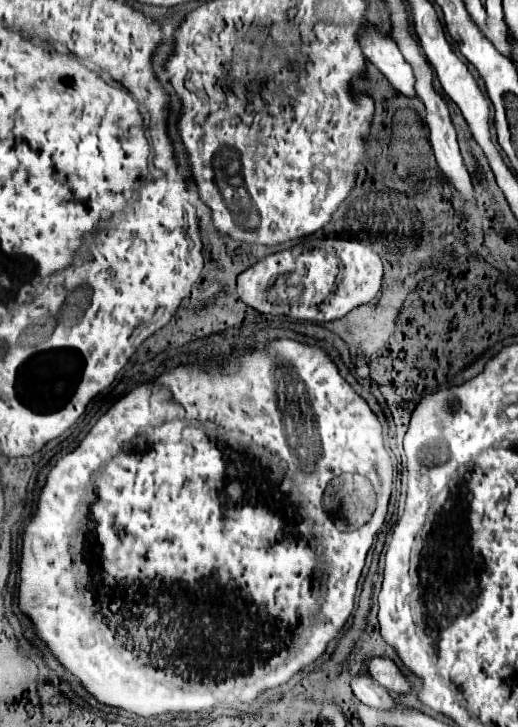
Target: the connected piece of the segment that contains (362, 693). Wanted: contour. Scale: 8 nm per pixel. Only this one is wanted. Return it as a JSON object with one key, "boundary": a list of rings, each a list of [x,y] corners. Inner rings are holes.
{"boundary":[[[356,673],[356,675],[352,675],[350,685],[352,685],[354,695],[366,705],[372,705],[372,707],[390,707],[390,705],[394,705],[388,691],[384,691],[380,685],[376,685],[370,679],[370,675]]]}

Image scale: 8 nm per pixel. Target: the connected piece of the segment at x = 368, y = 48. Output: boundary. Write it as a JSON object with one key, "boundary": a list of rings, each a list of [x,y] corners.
{"boundary":[[[366,29],[362,35],[362,51],[370,63],[374,63],[380,73],[406,97],[418,97],[414,87],[414,71],[410,63],[402,57],[398,45],[378,31]]]}

